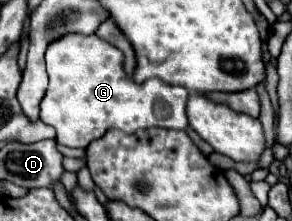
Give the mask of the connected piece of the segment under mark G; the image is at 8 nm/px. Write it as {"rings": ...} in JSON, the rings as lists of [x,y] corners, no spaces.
{"rings":[[[63,36],[55,40],[45,54],[49,88],[41,102],[41,120],[57,130],[57,142],[69,148],[87,148],[107,130],[117,128],[135,134],[141,128],[187,128],[187,90],[169,86],[159,78],[137,84],[123,70],[123,52],[99,36]]]}

